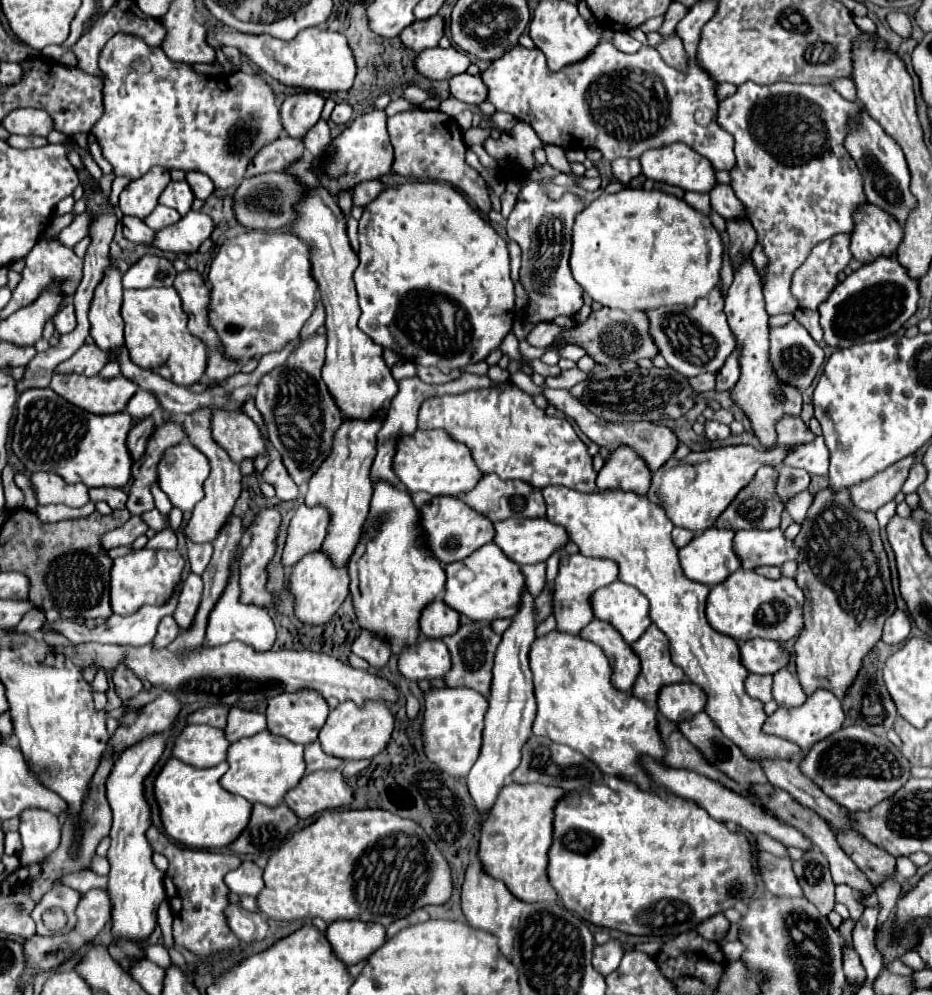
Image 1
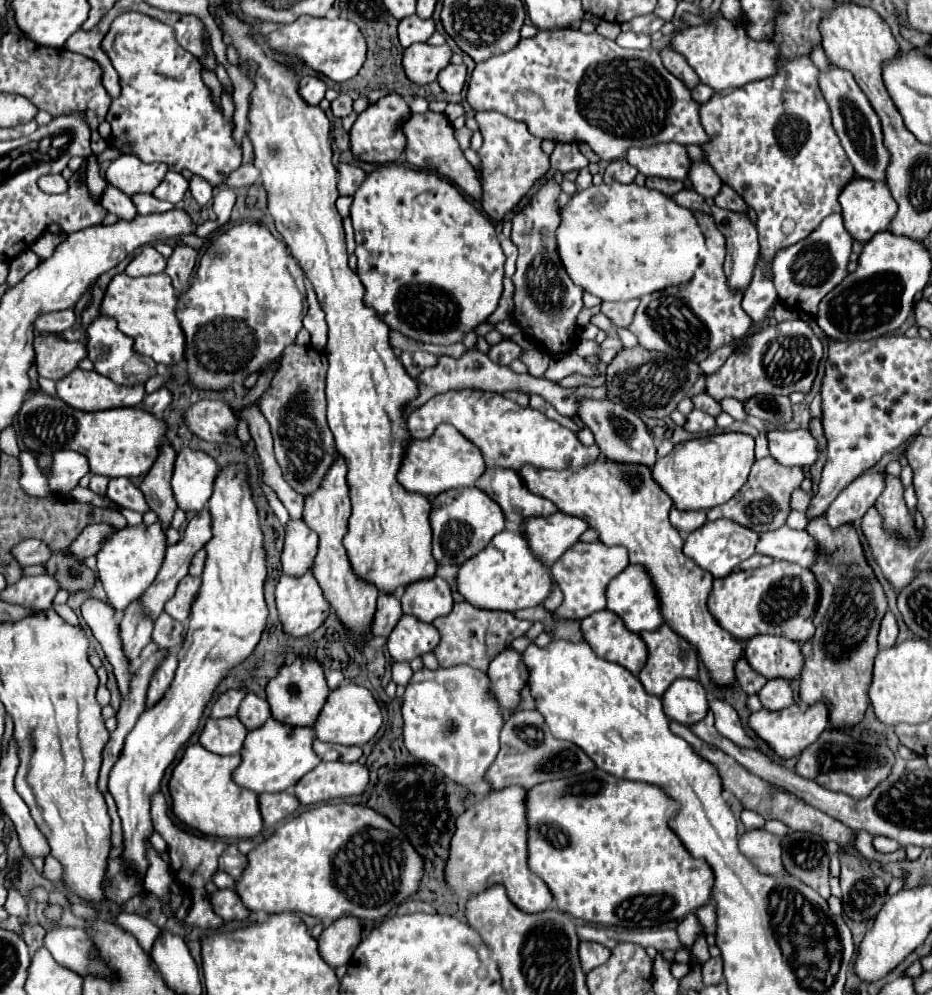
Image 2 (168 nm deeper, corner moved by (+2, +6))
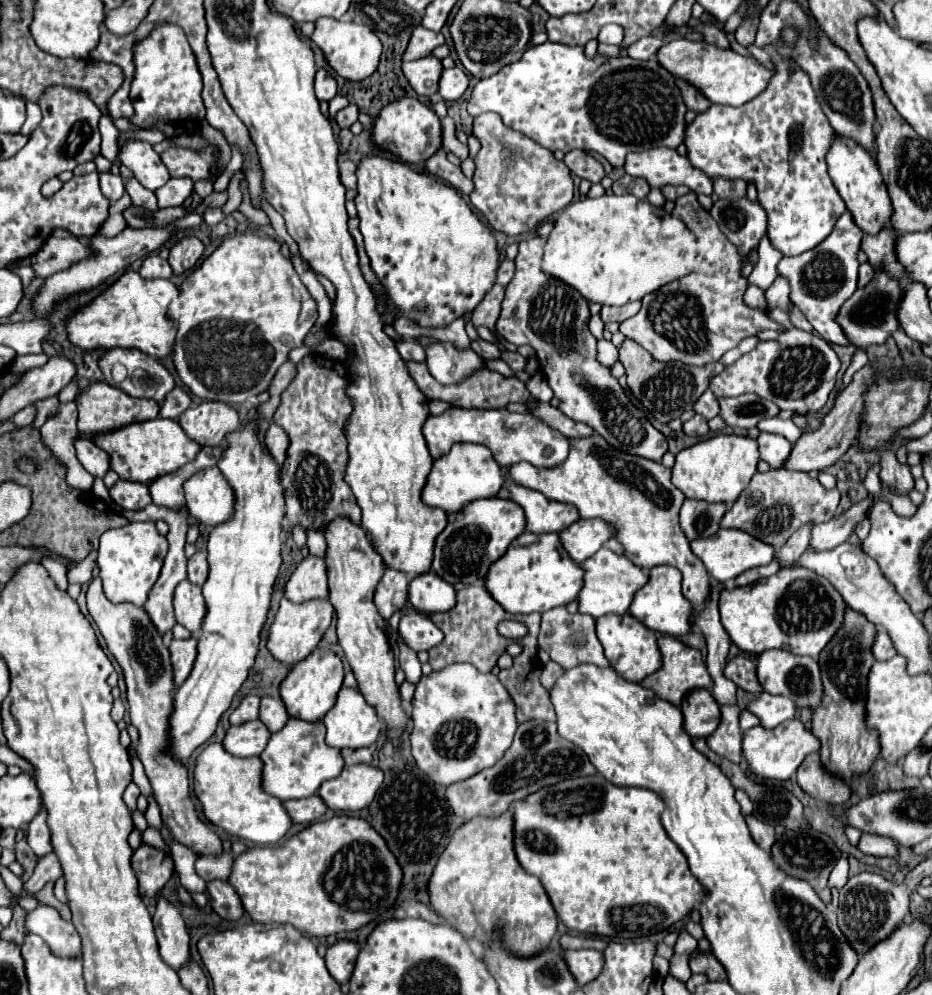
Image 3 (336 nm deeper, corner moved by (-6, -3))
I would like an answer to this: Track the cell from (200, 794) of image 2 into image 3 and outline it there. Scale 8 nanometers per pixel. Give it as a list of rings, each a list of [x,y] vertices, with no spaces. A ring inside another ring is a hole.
[[[222,742],[210,744],[198,758],[194,770],[194,792],[202,802],[206,818],[228,834],[254,844],[276,844],[292,826],[282,800],[262,790],[262,760],[238,758],[224,750]]]

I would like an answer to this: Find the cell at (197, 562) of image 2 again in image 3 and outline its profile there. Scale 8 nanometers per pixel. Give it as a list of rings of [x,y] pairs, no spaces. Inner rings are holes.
[[[196,552],[188,560],[188,580],[194,582],[196,586],[202,586],[208,576],[208,562],[206,562],[206,552]]]

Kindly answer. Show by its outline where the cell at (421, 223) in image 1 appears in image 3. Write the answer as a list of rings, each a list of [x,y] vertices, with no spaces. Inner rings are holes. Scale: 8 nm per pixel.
[[[366,156],[358,162],[356,178],[358,194],[354,202],[366,252],[378,280],[384,284],[386,292],[390,292],[394,304],[402,310],[402,316],[424,328],[442,328],[454,318],[472,312],[496,282],[498,250],[488,226],[480,222],[454,188],[428,174],[418,174],[404,162]]]

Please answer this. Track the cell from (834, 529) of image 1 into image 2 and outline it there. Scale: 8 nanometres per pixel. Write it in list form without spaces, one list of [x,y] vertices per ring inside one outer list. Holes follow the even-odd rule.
[[[820,515],[808,523],[806,531],[820,545],[820,557],[810,571],[818,581],[824,579],[834,587],[834,601],[820,627],[816,627],[816,633],[802,643],[804,669],[800,675],[800,701],[804,705],[824,701],[830,711],[830,723],[838,729],[846,729],[856,725],[868,707],[872,663],[880,649],[878,631],[880,621],[888,611],[888,601],[864,555],[862,537],[854,523],[832,529],[828,521],[824,521],[824,515]]]

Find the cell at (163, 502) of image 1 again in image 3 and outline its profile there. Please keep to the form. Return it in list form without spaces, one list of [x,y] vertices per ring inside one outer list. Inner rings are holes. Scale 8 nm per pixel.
[[[130,522],[102,534],[98,548],[98,570],[104,584],[104,594],[112,602],[132,602],[142,606],[150,588],[158,580],[164,556],[168,552],[166,538],[156,530],[154,522]]]

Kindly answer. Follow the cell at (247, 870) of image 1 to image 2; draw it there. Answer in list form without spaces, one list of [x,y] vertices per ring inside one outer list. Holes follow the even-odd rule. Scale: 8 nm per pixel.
[[[230,845],[220,857],[220,871],[228,873],[234,879],[240,879],[247,863],[247,857],[239,852],[237,846]]]

